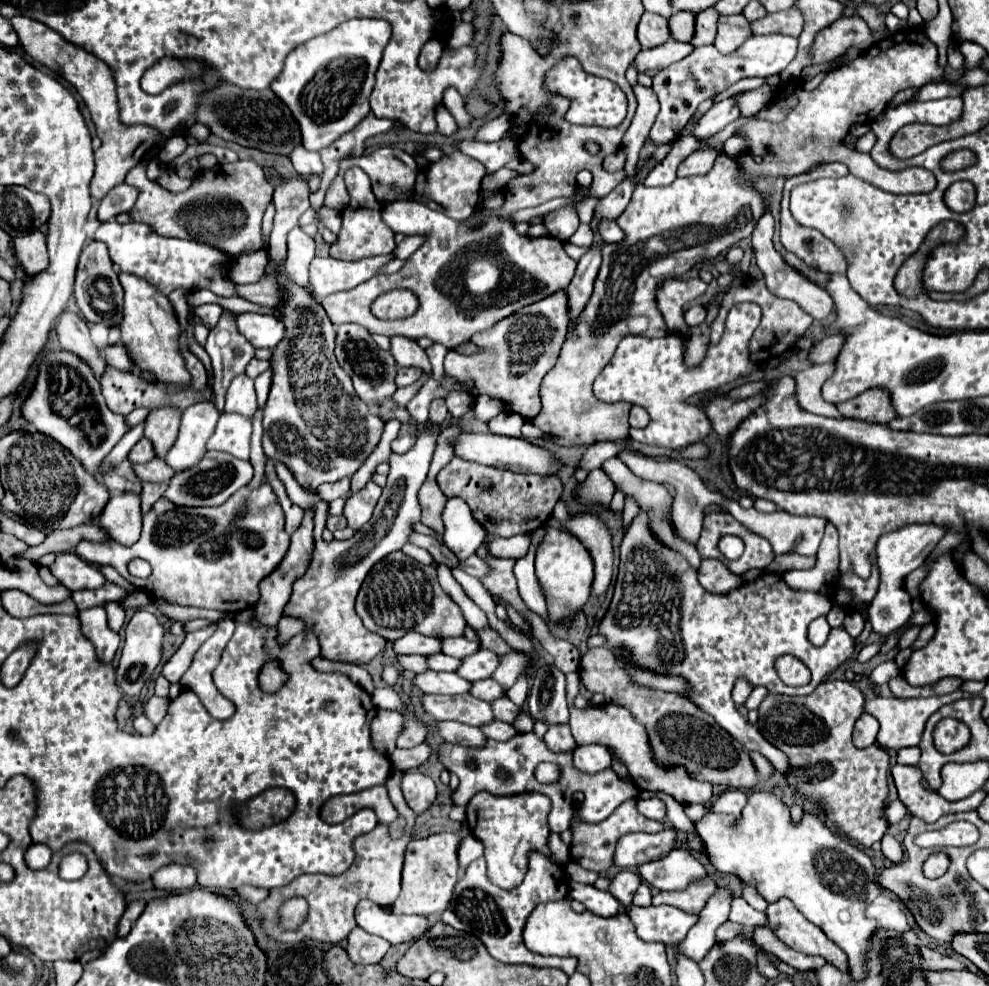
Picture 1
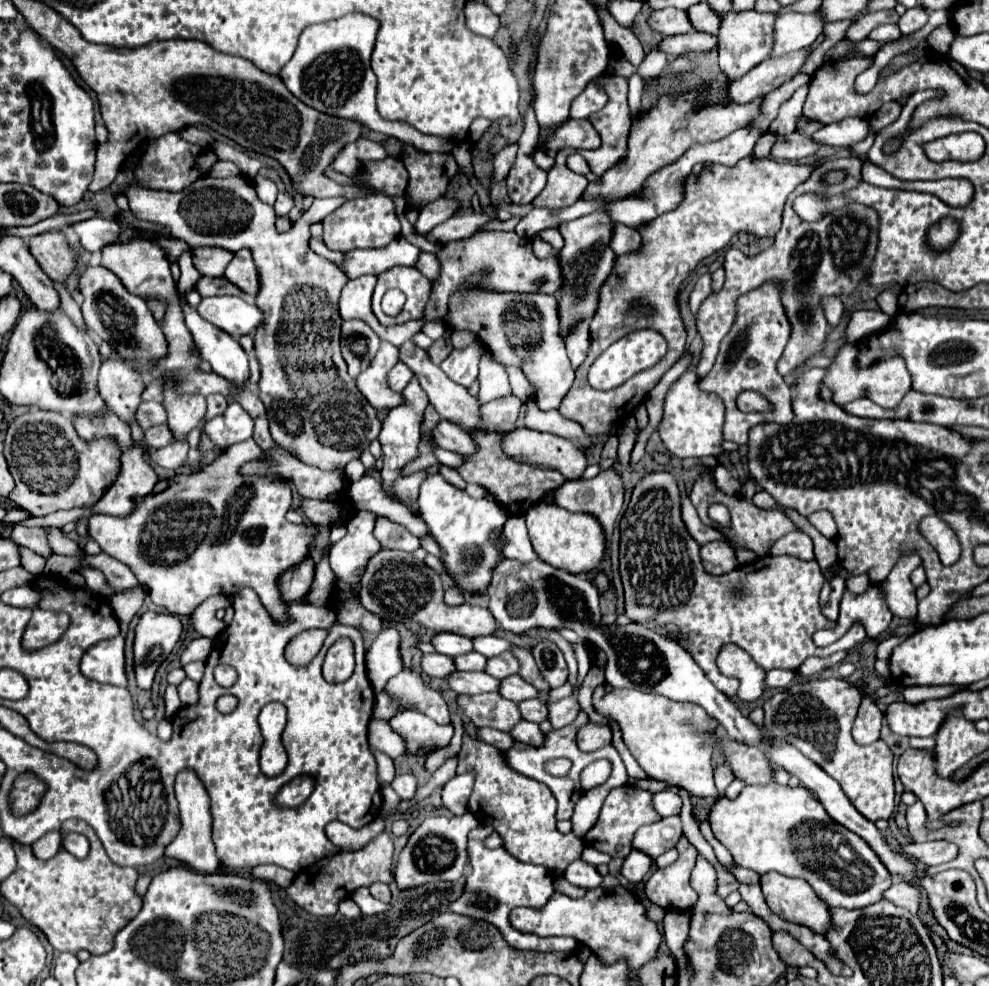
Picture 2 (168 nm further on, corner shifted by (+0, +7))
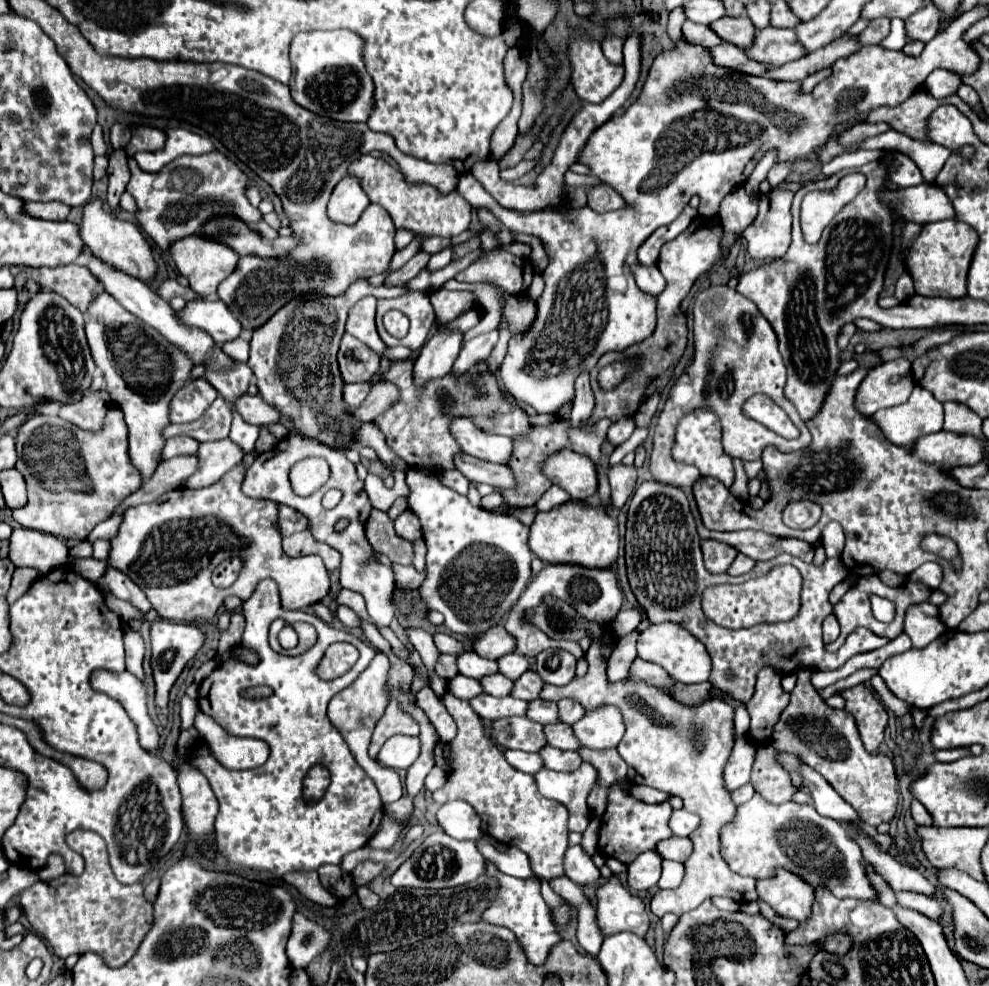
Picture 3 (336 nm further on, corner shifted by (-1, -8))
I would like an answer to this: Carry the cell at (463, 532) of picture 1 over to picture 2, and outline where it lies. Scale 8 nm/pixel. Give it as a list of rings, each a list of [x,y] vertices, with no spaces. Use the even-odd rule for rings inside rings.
[[[442,466],[440,468],[440,474],[444,476],[444,480],[448,482],[448,484],[454,484],[456,488],[466,488],[466,482],[458,476],[458,472],[454,470],[454,468],[448,468],[448,466]]]

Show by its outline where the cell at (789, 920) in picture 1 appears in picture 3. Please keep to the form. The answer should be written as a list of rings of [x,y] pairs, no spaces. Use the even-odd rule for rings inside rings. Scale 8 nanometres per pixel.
[[[777,867],[773,877],[757,881],[759,899],[769,903],[779,915],[789,915],[799,923],[809,917],[813,905],[813,887],[799,875]]]

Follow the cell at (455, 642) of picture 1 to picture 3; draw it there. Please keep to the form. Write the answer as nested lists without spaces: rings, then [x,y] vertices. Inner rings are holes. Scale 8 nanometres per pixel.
[[[519,653],[505,655],[505,659],[499,659],[497,663],[501,667],[501,673],[509,679],[519,679],[525,671],[529,671],[529,659]]]

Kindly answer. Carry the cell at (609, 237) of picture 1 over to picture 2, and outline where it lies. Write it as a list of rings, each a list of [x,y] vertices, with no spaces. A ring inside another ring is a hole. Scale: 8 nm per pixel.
[[[614,222],[614,224],[612,224],[610,248],[612,248],[616,254],[634,252],[634,248],[640,248],[640,234],[638,234],[636,230],[632,230],[630,226],[622,224],[622,222]]]

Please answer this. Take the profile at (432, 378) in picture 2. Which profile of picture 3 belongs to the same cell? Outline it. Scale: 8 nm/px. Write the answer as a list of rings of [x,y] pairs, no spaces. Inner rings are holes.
[[[453,419],[453,437],[461,443],[463,453],[473,455],[481,461],[507,465],[513,455],[513,439],[501,435],[485,435],[473,427],[471,419]]]

